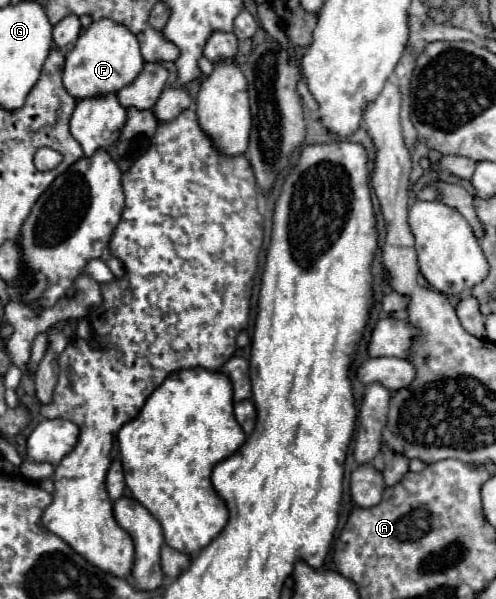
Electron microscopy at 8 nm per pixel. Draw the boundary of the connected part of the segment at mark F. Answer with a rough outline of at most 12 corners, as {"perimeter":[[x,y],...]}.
{"perimeter":[[112,19],[82,31],[62,79],[76,99],[116,93],[144,59]]}

